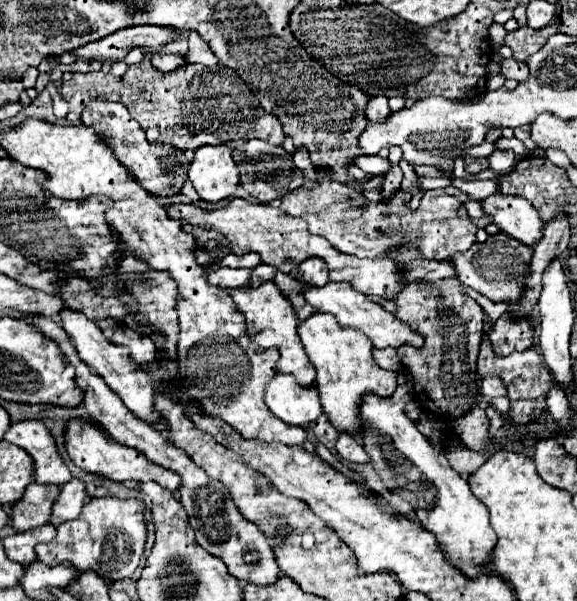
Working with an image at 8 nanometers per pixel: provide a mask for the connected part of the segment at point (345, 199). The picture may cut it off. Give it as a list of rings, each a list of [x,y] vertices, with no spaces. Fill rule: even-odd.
[[[329,181],[289,191],[281,199],[281,209],[291,217],[303,219],[313,235],[329,239],[329,243],[341,253],[367,259],[375,259],[387,247],[409,243],[415,237],[421,237],[419,249],[427,259],[447,259],[457,251],[467,251],[475,243],[477,233],[477,227],[469,219],[463,203],[457,197],[447,195],[443,189],[427,191],[425,203],[413,211],[407,205],[393,207],[389,203],[371,203],[351,185]]]

